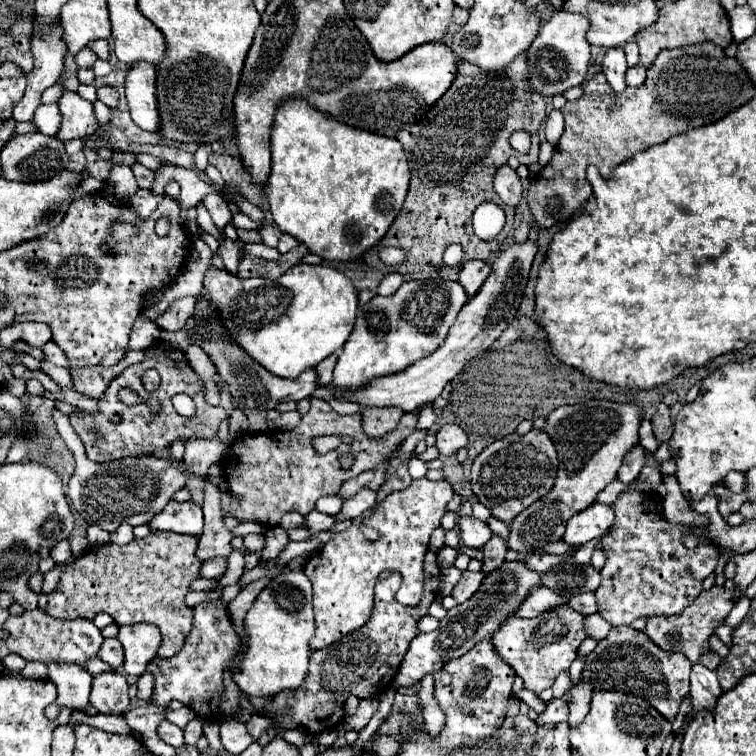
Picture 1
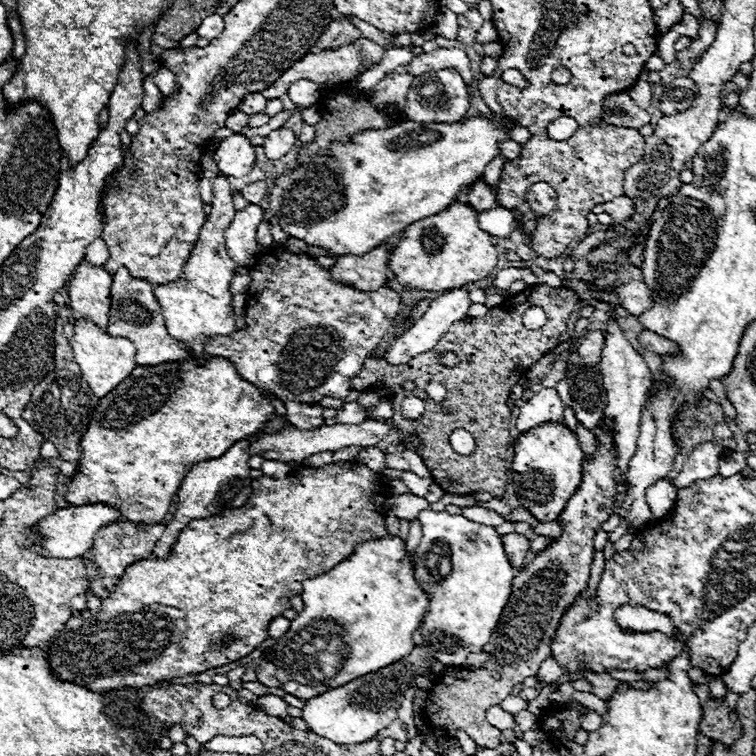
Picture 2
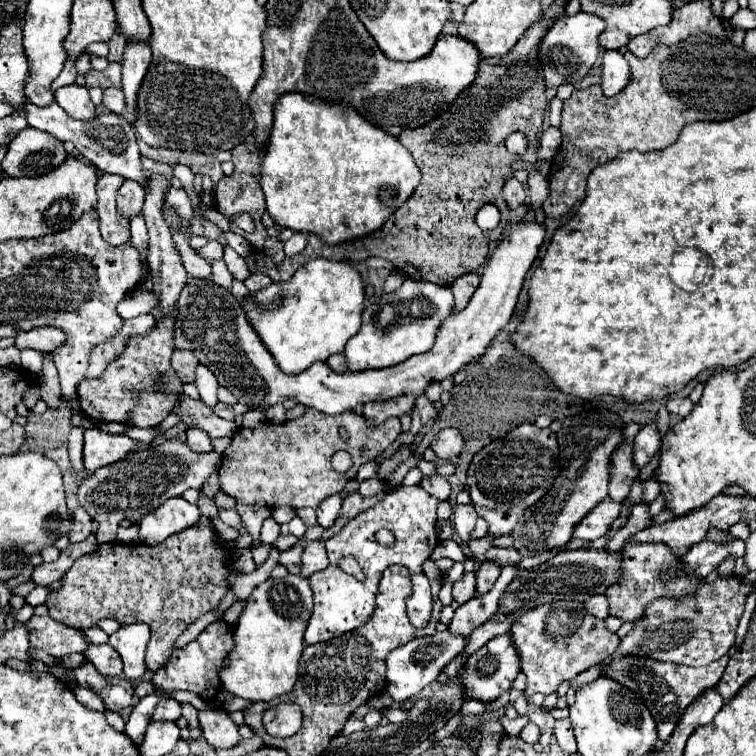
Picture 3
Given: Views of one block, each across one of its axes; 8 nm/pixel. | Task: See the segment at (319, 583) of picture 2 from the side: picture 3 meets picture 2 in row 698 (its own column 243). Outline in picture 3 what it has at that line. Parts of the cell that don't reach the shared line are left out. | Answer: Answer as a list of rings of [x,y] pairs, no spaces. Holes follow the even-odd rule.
[[[316,258],[288,282],[272,282],[262,292],[240,302],[278,366],[286,374],[298,374],[314,362],[326,362],[332,354],[342,352],[346,342],[358,334],[364,298],[364,282],[356,268],[346,262]]]

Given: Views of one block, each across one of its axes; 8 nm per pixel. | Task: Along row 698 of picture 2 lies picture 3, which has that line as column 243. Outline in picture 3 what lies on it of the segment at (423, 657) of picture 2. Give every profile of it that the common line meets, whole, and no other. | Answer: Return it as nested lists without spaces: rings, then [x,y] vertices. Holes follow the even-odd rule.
[[[518,220],[498,248],[492,252],[486,270],[482,274],[480,286],[476,288],[470,304],[462,310],[462,314],[452,314],[440,324],[436,330],[436,342],[432,350],[412,356],[406,362],[390,366],[388,370],[362,370],[360,374],[352,372],[334,372],[326,362],[314,362],[308,370],[300,374],[284,374],[280,366],[276,366],[272,354],[252,324],[244,318],[244,310],[240,310],[240,302],[218,284],[208,284],[200,278],[188,278],[184,290],[178,300],[178,318],[176,318],[176,336],[174,344],[180,350],[190,350],[194,356],[214,372],[220,386],[228,388],[240,402],[246,402],[252,410],[266,410],[272,404],[284,402],[286,398],[294,398],[304,406],[314,406],[324,414],[340,414],[346,410],[354,410],[356,404],[366,404],[374,400],[388,400],[402,394],[422,394],[432,380],[444,380],[446,376],[454,376],[460,368],[470,362],[476,362],[492,342],[492,338],[500,332],[502,326],[508,324],[526,272],[530,270],[540,244],[544,242],[546,228],[536,220],[524,222]]]

